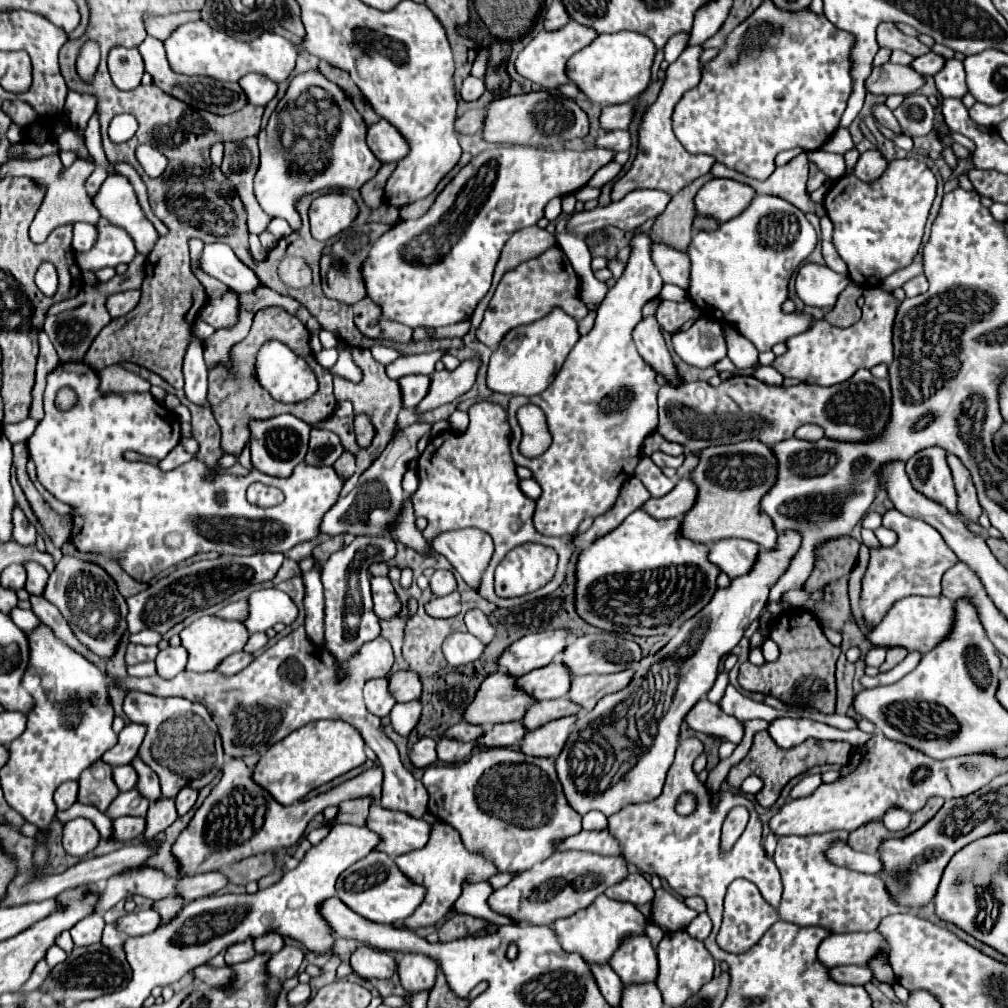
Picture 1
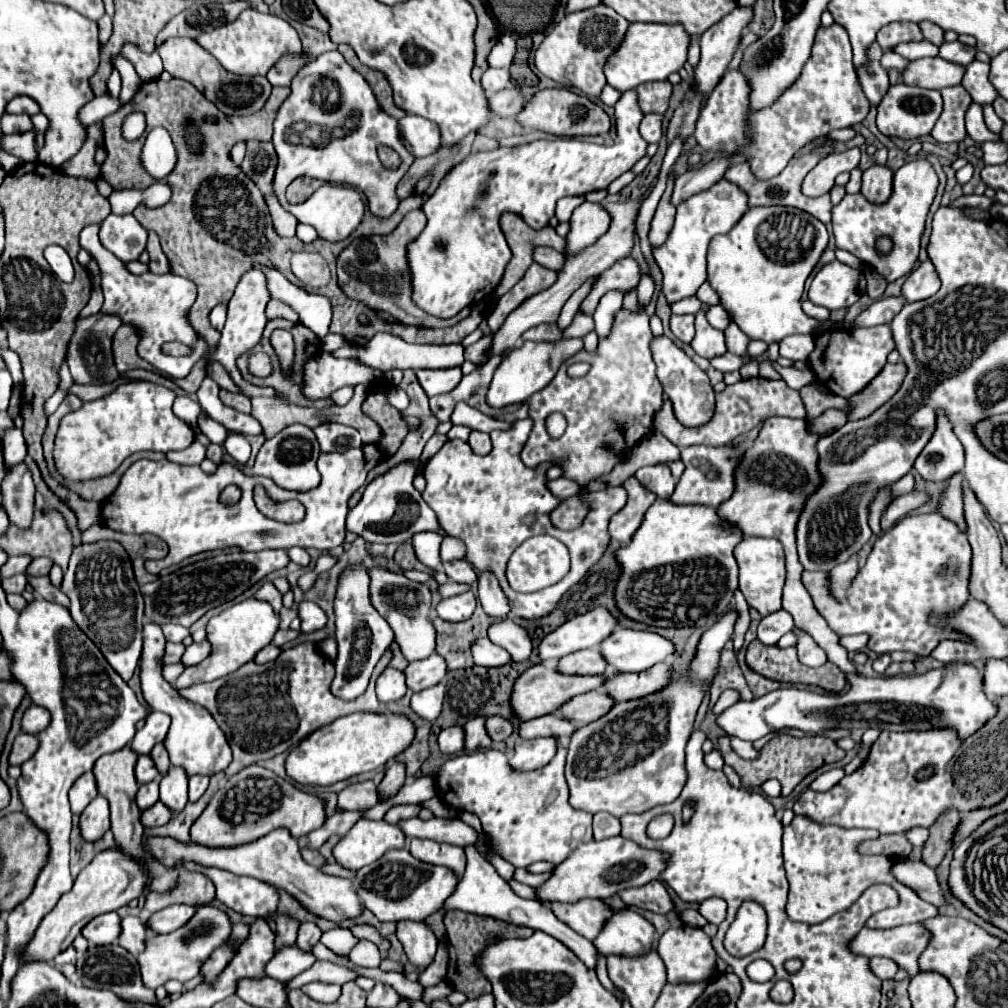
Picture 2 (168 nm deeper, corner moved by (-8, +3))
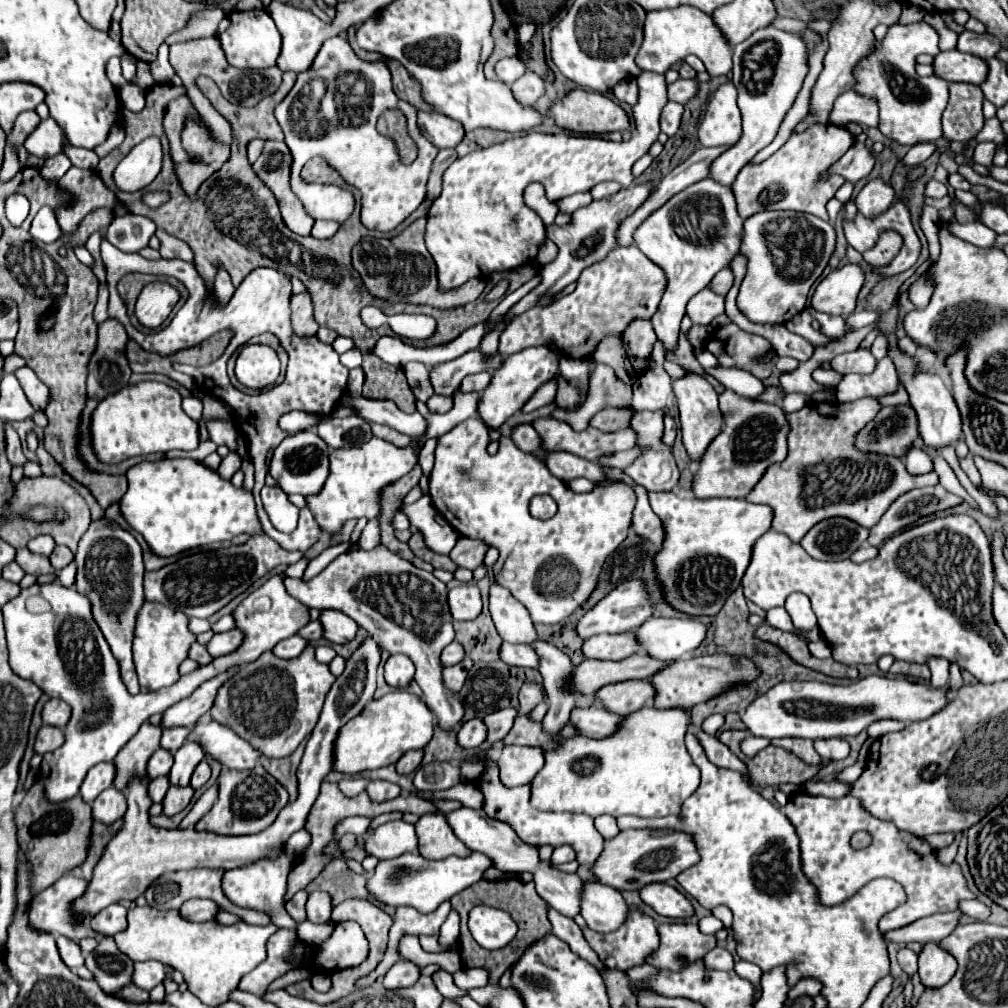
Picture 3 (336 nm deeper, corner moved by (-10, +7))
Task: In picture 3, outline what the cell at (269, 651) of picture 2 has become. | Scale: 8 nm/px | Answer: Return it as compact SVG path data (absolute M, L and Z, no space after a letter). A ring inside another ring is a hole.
M294 635L294 637L288 637L288 639L280 641L280 643L272 649L272 653L274 653L276 657L290 659L290 657L298 657L298 655L306 649L306 645L308 645L308 641L306 641L304 637Z

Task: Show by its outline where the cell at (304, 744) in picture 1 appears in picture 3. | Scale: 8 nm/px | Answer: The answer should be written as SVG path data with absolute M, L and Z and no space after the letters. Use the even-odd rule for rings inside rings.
M392 691L380 699L372 699L360 715L356 715L336 739L336 765L340 773L360 773L396 763L406 751L422 749L434 735L434 713L428 705L408 691Z

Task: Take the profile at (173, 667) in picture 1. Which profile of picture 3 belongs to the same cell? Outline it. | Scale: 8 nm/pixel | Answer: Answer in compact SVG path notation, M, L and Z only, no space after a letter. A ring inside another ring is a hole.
M232 629L226 633L214 635L206 647L208 651L212 651L212 657L222 657L222 655L236 651L242 645L242 639L244 639L244 633L240 629Z

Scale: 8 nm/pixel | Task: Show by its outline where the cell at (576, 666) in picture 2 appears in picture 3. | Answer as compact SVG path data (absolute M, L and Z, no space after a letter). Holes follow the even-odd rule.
M634 631L626 633L616 633L616 635L596 635L590 637L584 647L584 655L588 659L624 659L628 655L634 655L640 651L640 643L636 639Z

